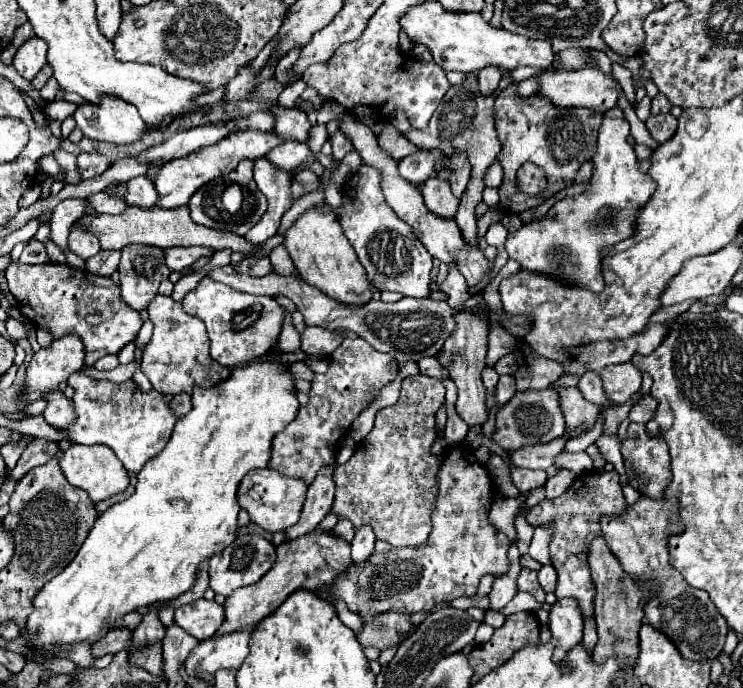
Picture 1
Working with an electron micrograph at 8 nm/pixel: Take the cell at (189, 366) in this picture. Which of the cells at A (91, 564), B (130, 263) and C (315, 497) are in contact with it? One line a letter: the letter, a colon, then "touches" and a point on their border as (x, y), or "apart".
A: touches (210, 386)
B: touches (151, 300)
C: apart

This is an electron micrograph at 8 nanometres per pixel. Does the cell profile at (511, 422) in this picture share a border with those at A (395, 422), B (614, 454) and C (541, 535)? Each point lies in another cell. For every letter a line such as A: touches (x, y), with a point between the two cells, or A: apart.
A: apart
B: apart
C: apart

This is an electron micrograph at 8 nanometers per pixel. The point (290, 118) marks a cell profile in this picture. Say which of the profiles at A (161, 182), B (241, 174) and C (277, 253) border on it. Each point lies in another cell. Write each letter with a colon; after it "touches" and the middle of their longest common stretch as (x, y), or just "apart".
A: touches (279, 136)
B: apart
C: apart

